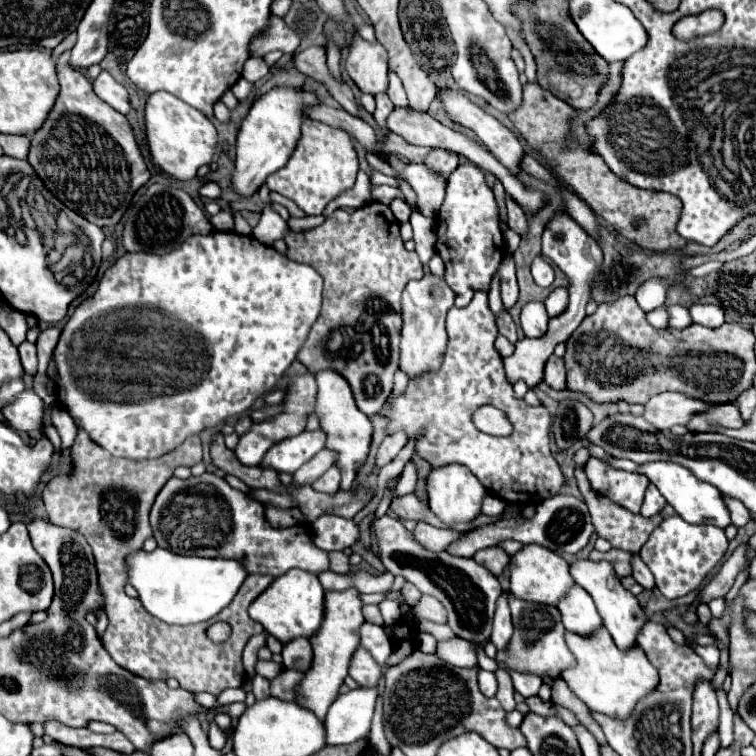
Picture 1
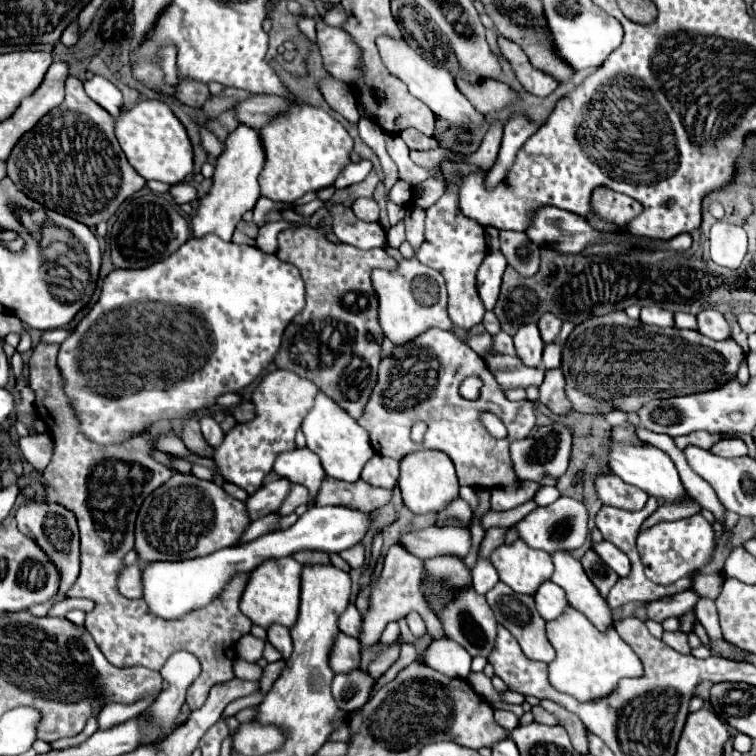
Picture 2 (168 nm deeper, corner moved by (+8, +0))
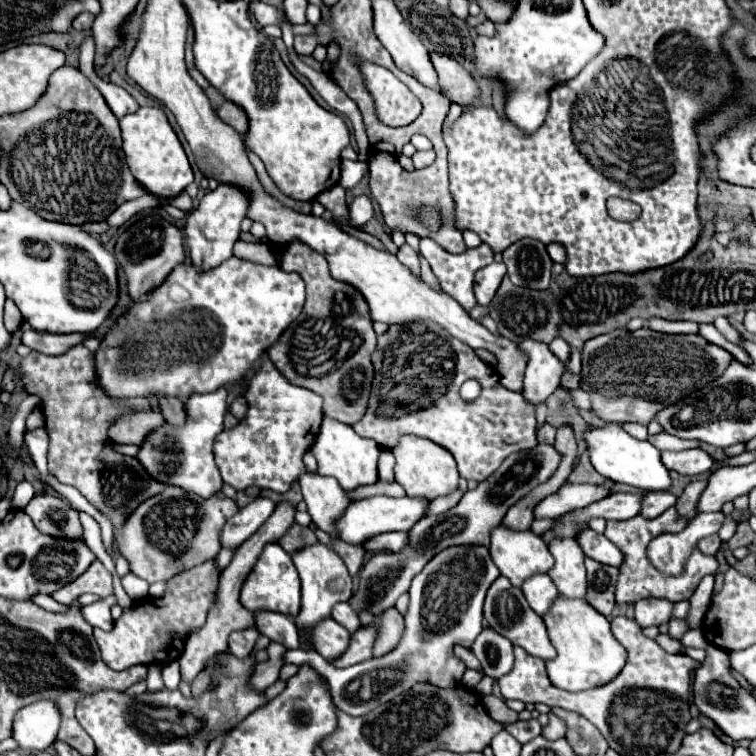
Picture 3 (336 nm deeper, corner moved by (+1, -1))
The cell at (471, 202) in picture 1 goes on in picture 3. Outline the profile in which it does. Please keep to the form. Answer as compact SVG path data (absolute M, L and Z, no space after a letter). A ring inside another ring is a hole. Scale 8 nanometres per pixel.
M424 237L420 241L420 253L426 257L426 261L430 263L434 275L438 277L440 281L440 287L452 295L466 311L474 309L478 305L478 301L474 299L474 273L486 265L490 265L494 261L494 253L490 251L490 245L486 243L480 243L478 247L474 249L466 249L464 253L458 253L458 255L450 255L444 247L438 247L438 243L430 237Z

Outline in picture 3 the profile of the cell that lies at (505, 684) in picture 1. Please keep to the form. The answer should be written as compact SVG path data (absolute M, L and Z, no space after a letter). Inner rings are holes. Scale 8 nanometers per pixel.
M530 719L530 721L516 721L516 723L510 723L506 725L506 731L516 737L520 743L528 743L530 739L534 739L536 735L540 735L542 727L536 719Z

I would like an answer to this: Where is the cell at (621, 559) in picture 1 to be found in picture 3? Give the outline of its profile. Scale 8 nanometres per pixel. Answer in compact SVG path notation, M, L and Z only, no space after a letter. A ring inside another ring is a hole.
M586 559L586 571L588 571L588 603L602 615L610 617L612 609L616 607L614 589L618 581L618 569L602 565L594 559Z

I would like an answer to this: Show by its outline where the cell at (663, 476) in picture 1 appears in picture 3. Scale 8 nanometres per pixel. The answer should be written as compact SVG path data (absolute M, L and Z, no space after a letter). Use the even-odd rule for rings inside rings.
M616 423L592 427L592 431L588 431L584 435L584 439L588 443L588 451L590 451L590 459L592 459L594 469L600 475L608 477L610 481L626 483L626 485L632 485L632 487L644 489L644 491L668 491L672 487L670 471L662 463L660 451L654 445L650 445L650 441L640 441L640 439L628 435Z

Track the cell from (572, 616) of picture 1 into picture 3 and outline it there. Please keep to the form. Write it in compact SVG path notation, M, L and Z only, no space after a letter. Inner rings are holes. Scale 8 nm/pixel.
M534 575L534 577L530 577L522 585L522 591L524 591L530 607L538 615L546 615L546 611L550 609L550 603L554 603L554 599L560 595L558 589L554 587L554 581L548 575Z

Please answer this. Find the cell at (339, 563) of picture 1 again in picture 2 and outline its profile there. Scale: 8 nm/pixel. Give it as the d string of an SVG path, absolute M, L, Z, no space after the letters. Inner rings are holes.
M301 550L301 552L295 552L293 558L299 562L299 564L329 564L329 556L325 552L319 552L319 550Z

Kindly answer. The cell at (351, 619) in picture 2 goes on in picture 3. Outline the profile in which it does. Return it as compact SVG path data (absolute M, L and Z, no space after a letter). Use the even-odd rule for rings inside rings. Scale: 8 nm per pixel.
M338 603L338 605L332 609L332 617L334 617L342 627L346 627L350 633L354 633L354 631L360 629L358 613L350 607L350 603Z

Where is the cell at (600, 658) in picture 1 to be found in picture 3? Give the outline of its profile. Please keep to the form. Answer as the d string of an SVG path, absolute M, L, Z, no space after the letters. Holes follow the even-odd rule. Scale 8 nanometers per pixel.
M560 595L542 619L546 623L550 641L558 651L556 659L546 661L548 677L554 687L576 693L602 687L610 683L610 679L614 679L618 671L622 671L622 667L626 665L626 649L614 639L610 631L610 621L602 613L594 611L590 603Z

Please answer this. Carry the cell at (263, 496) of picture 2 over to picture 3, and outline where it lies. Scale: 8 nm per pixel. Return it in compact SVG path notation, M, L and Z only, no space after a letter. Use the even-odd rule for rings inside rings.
M258 497L240 509L234 517L228 519L226 527L222 529L222 545L224 547L238 547L248 537L252 537L260 525L272 515L276 503L270 497Z

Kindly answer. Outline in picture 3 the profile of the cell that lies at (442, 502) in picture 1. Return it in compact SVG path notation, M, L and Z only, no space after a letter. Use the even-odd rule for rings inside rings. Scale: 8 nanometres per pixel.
M406 435L400 439L398 447L392 449L394 457L396 457L396 481L404 487L408 497L420 497L426 501L432 501L436 497L442 495L450 495L458 489L458 469L454 463L454 457L438 447L436 443L430 443L422 437L414 437L414 435Z

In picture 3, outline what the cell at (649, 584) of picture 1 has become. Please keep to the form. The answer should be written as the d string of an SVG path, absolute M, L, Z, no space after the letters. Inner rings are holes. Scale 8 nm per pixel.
M584 529L578 535L578 543L580 543L584 555L592 557L598 563L614 565L614 567L622 567L622 563L624 563L622 551L614 543L610 543L604 535L598 535L592 529Z

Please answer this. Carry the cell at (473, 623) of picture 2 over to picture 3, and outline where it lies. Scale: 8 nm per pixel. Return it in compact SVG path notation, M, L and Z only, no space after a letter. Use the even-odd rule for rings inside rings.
M486 627L472 643L472 653L478 657L484 673L494 679L506 675L514 665L512 643L504 635L490 631L490 627Z

